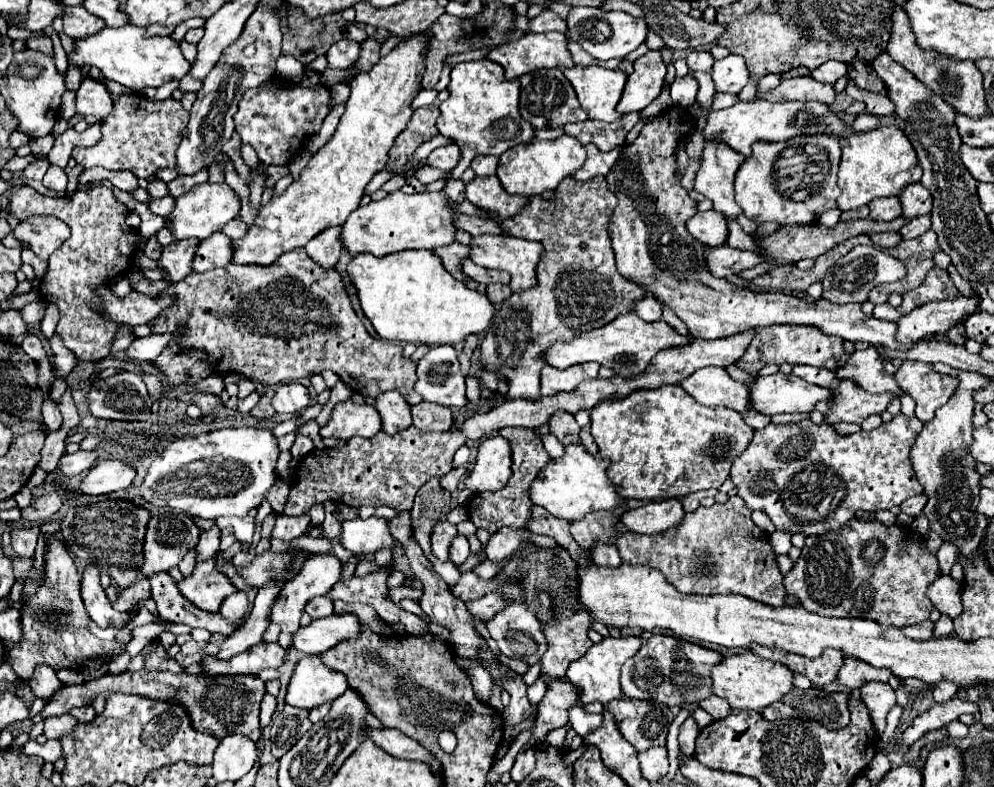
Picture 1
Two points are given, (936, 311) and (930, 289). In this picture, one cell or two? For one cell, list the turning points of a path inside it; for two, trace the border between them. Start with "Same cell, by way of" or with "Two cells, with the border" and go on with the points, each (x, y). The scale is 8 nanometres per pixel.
Two cells, with the border (902, 315), (909, 314), (914, 309), (931, 302), (954, 298), (960, 293)

